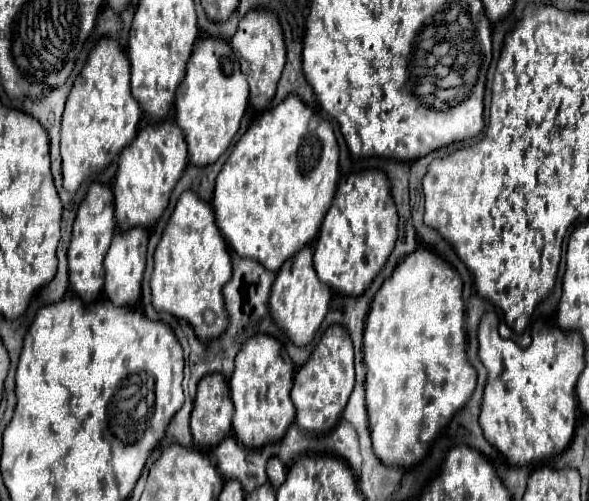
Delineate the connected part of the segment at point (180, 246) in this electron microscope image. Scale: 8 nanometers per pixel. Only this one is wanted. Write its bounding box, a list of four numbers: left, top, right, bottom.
[151,190,231,344]

